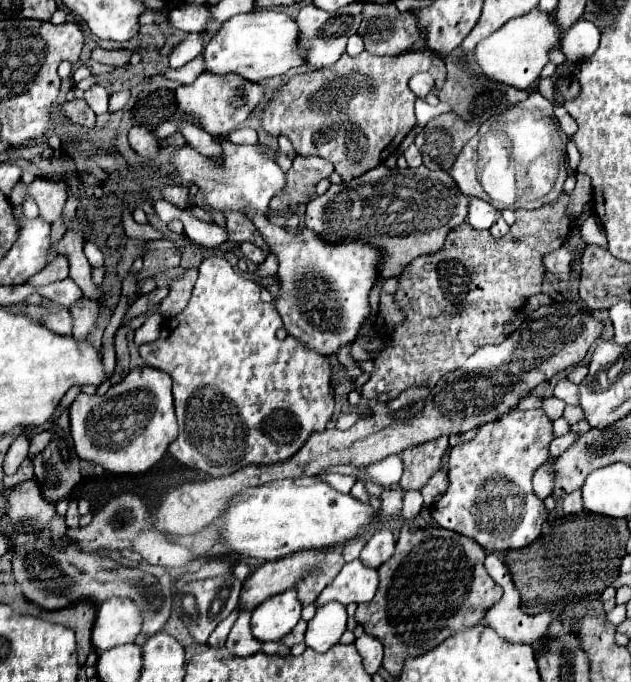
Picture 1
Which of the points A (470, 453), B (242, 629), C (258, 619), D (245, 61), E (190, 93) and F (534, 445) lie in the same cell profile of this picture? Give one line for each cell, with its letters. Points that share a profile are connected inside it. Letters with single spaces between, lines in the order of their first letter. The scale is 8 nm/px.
A F
B
C
D
E

